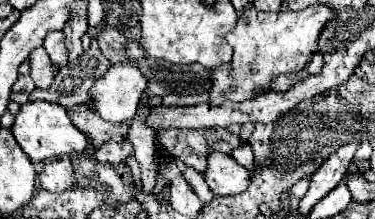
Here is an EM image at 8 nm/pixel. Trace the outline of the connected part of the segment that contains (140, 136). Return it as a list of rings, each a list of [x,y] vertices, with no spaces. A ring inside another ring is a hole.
[[[142,98],[140,110],[130,124],[128,140],[134,146],[134,156],[142,170],[142,174],[140,174],[142,190],[146,194],[152,194],[156,180],[158,180],[158,142],[156,142],[156,132],[142,122],[146,112],[148,112],[148,106],[144,106],[144,98]]]

